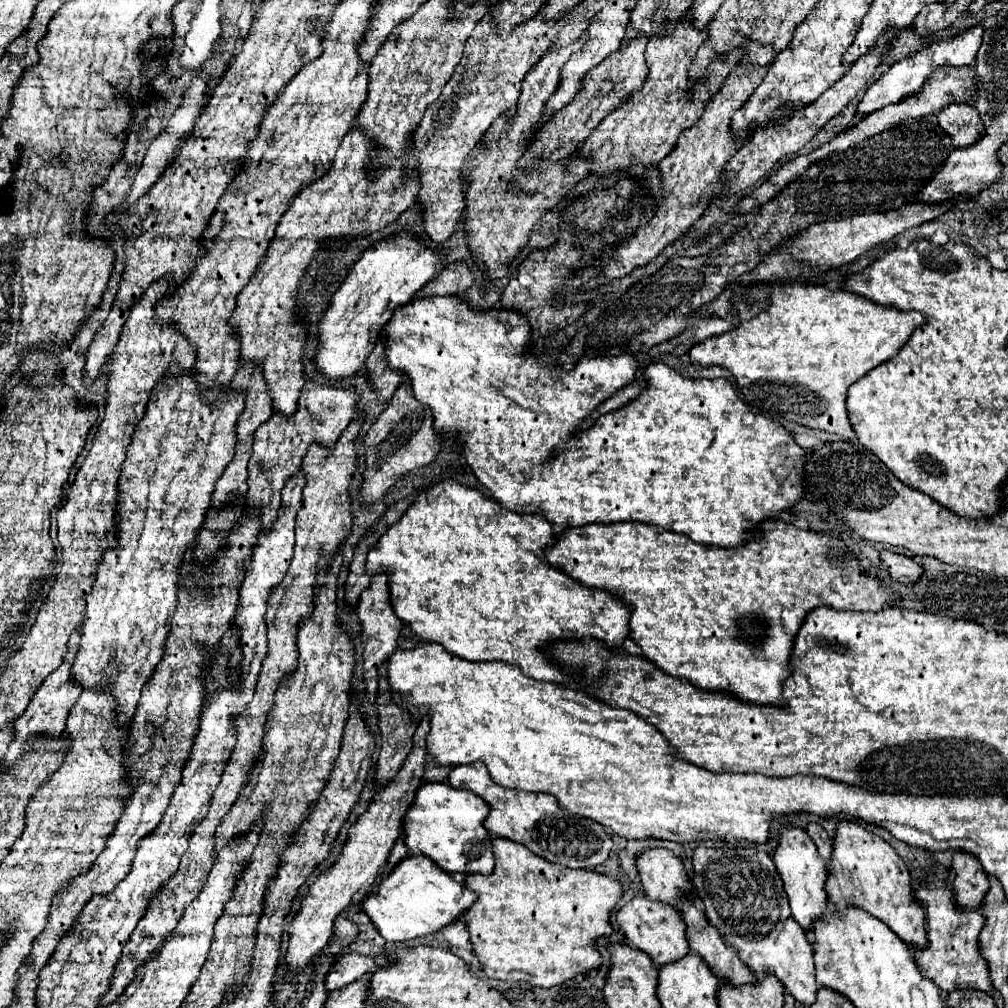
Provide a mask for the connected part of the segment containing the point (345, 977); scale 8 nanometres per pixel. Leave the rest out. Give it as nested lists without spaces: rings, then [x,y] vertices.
[[[349,952],[343,954],[341,960],[337,960],[331,970],[325,976],[325,988],[331,990],[339,990],[355,980],[359,980],[365,974],[371,974],[373,970],[377,970],[377,964],[371,956],[361,956],[357,952]]]

